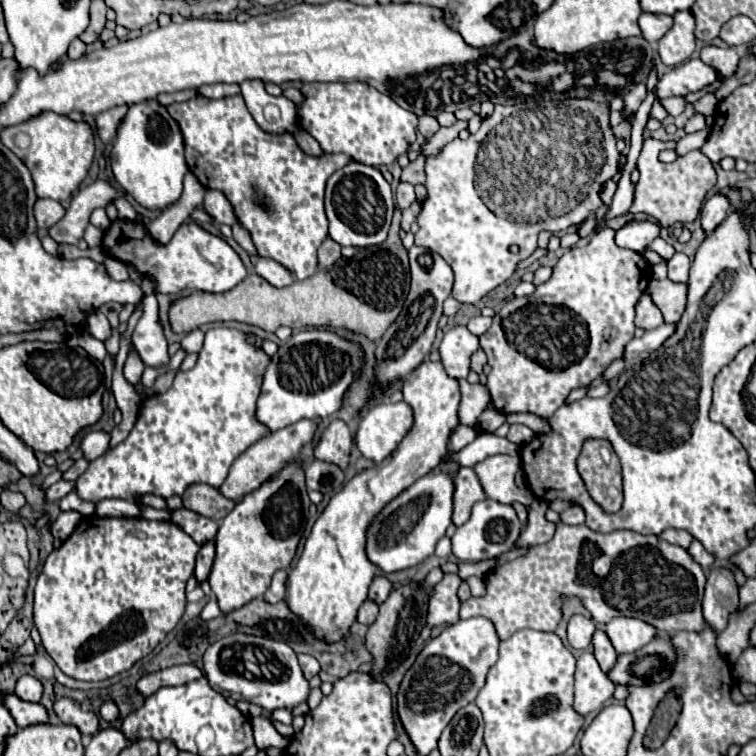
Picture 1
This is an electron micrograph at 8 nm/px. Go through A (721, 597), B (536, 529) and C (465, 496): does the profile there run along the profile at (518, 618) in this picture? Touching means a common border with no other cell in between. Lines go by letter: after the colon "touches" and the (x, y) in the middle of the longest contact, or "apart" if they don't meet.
A: touches (702, 599)
B: touches (548, 540)
C: apart

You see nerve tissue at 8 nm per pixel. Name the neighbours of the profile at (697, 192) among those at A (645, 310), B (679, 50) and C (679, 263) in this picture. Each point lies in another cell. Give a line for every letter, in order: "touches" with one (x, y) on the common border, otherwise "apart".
A: apart
B: apart
C: apart

